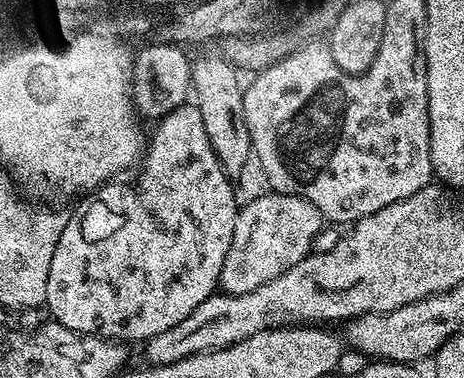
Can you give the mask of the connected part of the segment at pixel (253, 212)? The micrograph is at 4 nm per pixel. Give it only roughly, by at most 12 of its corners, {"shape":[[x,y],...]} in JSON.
{"shape":[[300,196],[244,203],[220,289],[240,296],[310,255],[324,226]]}

